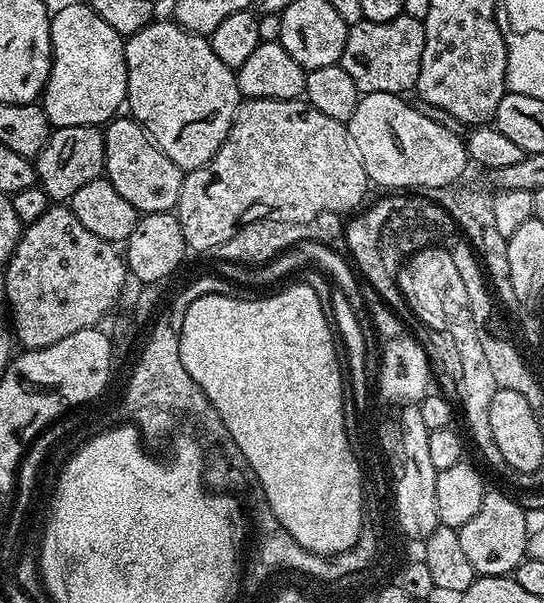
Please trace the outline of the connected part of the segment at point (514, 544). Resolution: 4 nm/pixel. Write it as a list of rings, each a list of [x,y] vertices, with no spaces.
[[[487,491],[480,503],[480,511],[476,511],[476,515],[468,519],[468,523],[457,529],[460,547],[468,563],[472,563],[475,574],[484,577],[504,577],[513,574],[514,568],[527,556],[526,517],[527,510],[523,509],[513,496]]]

